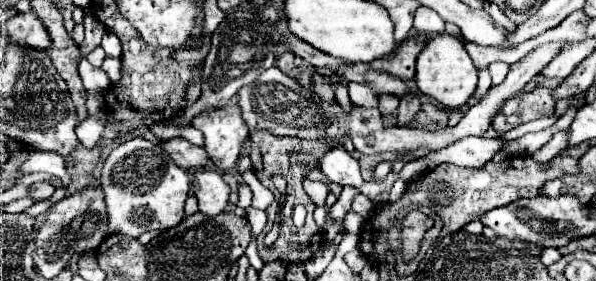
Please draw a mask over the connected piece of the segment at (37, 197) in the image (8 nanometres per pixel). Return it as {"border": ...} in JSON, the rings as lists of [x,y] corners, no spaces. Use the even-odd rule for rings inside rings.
{"border":[[[35,182],[29,186],[29,198],[33,202],[43,202],[49,200],[55,191],[55,187],[51,186],[49,182]]]}

